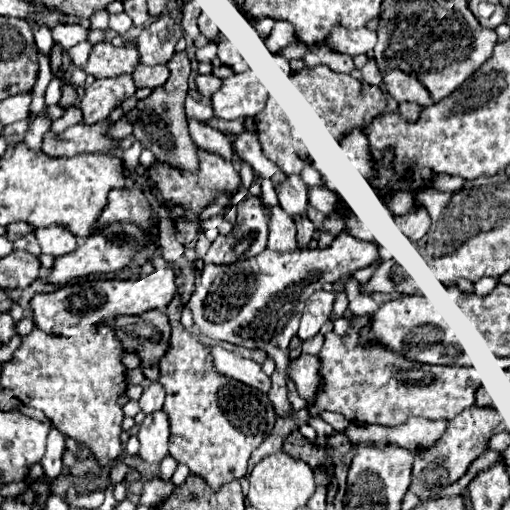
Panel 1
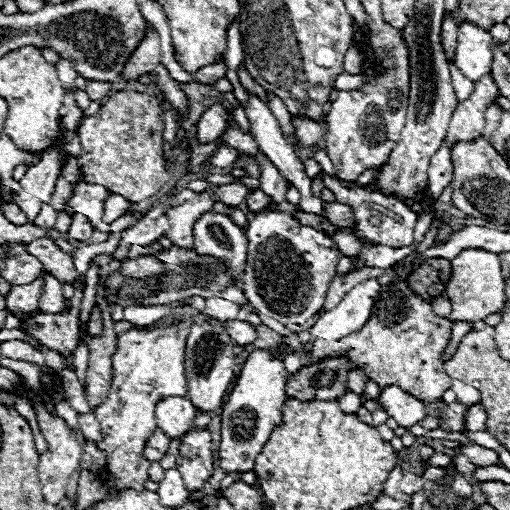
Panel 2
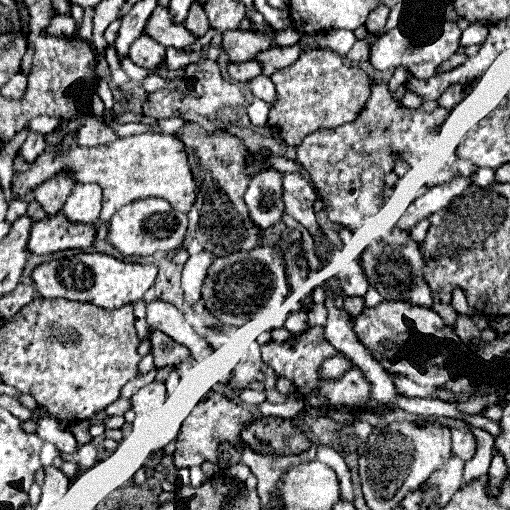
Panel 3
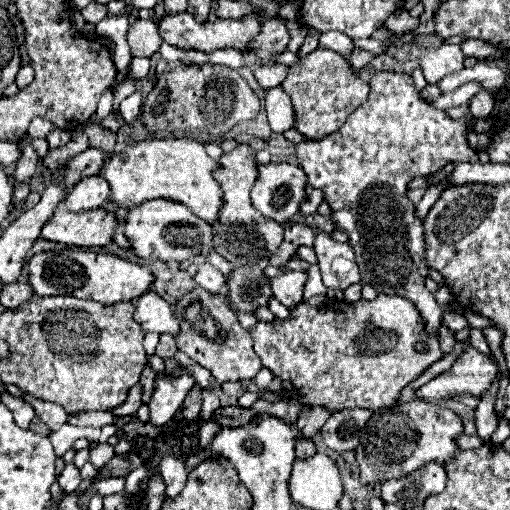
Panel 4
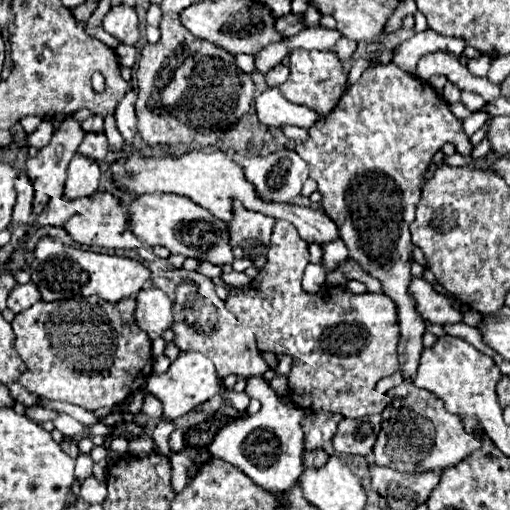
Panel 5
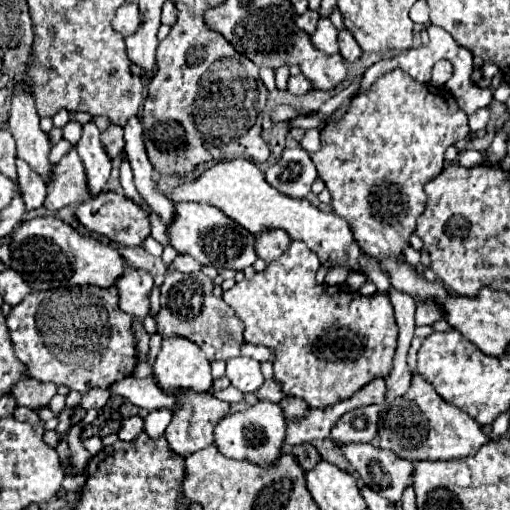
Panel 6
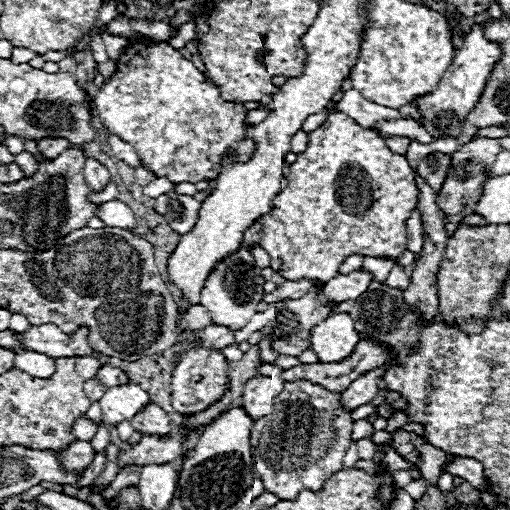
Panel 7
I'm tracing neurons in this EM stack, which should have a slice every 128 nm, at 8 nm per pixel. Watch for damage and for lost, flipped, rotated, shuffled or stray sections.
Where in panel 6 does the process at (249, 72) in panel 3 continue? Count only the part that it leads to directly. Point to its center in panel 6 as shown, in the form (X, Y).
(298, 84)

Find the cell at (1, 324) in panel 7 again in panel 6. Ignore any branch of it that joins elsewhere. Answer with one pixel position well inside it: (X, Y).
(168, 16)

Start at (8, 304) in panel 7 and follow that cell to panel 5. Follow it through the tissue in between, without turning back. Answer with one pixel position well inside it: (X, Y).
(190, 93)

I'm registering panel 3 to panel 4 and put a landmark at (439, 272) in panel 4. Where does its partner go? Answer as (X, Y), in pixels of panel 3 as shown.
(447, 280)

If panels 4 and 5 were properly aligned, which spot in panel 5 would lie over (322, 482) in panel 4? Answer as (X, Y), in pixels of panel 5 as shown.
(331, 487)

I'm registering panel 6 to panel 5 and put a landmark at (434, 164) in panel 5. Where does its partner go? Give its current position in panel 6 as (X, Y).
(443, 169)

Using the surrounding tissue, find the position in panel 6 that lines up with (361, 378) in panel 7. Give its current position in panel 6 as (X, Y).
(141, 380)

